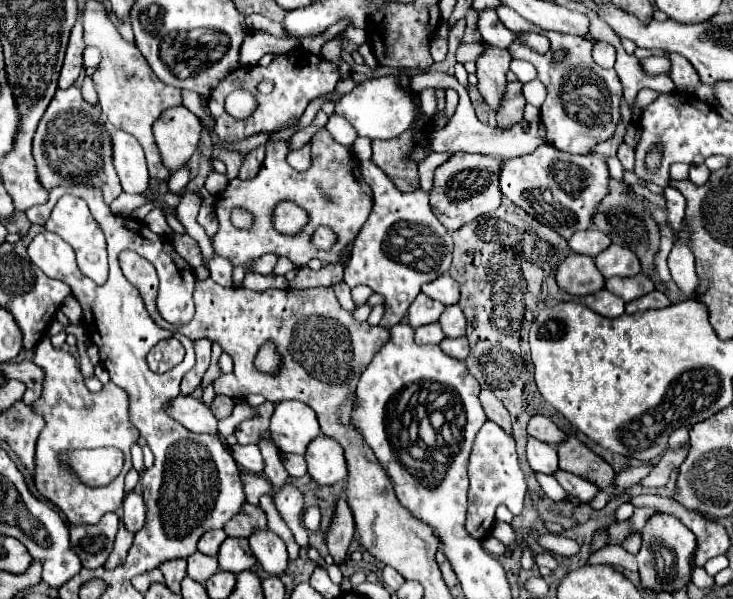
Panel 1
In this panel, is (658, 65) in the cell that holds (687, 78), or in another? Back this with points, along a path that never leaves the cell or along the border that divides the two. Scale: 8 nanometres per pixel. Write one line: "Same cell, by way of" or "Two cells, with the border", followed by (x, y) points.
Two cells, with the border (667, 56), (670, 60), (670, 63), (672, 64), (670, 72), (668, 74)

